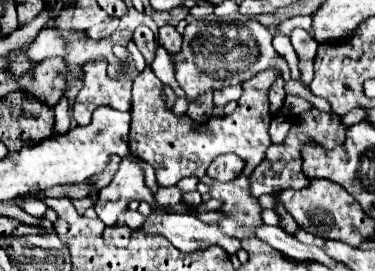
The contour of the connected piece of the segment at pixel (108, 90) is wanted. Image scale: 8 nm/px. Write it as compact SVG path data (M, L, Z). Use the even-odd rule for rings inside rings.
M95 59L83 65L83 89L77 95L73 105L73 119L79 125L87 125L91 121L91 113L95 107L111 105L119 111L129 111L131 107L131 91L125 87L131 85L117 85L115 79L107 75L107 61Z

